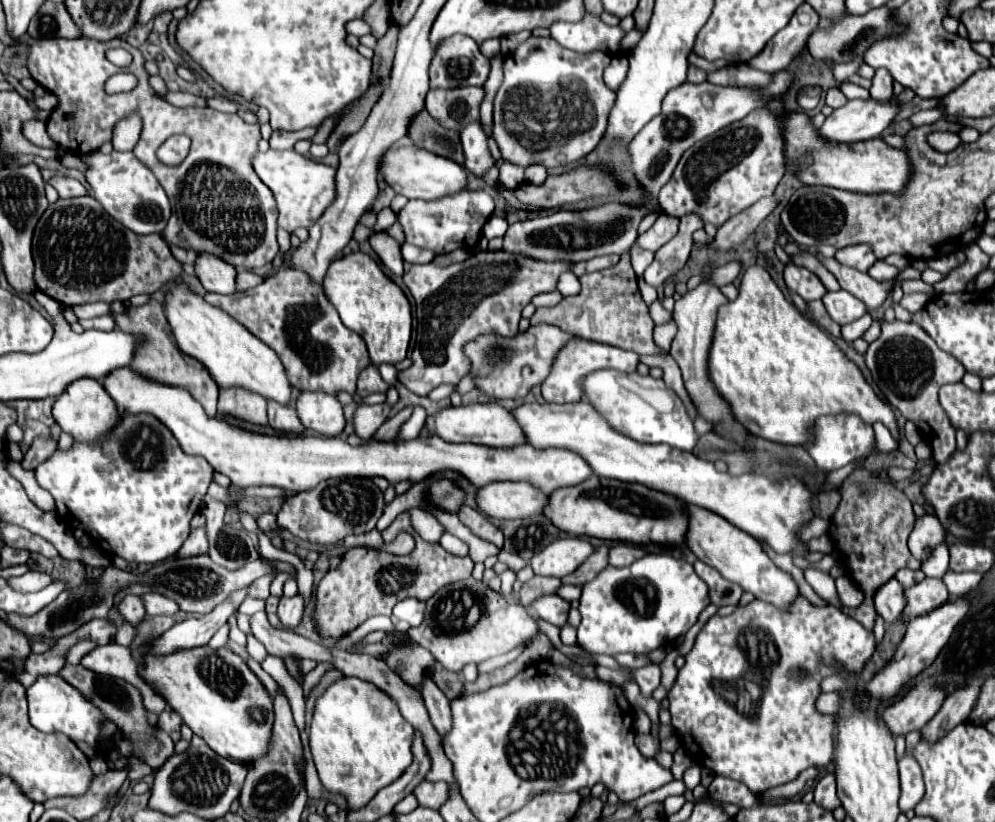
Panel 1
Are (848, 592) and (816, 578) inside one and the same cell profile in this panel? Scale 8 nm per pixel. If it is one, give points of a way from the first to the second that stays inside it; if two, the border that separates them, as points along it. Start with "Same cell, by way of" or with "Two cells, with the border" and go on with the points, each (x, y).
Two cells, with the border (835, 579), (836, 589), (839, 593), (839, 598), (841, 599), (841, 602), (844, 604), (844, 607)

